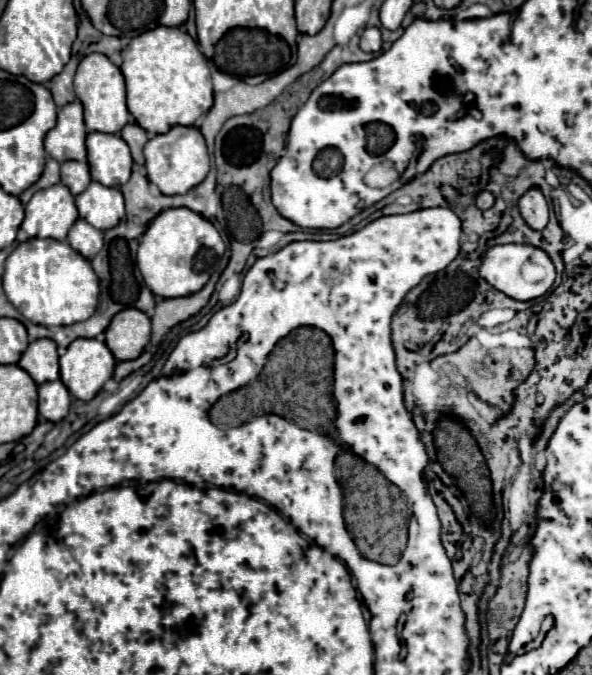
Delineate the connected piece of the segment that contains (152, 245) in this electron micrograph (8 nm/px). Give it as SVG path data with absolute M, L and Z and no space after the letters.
M169 208L161 212L145 230L137 250L137 266L147 288L161 298L185 298L199 292L209 276L211 266L223 256L225 244L215 226L189 208Z

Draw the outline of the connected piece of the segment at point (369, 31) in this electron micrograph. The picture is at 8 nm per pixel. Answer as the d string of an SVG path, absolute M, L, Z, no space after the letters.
M365 28L363 30L361 50L363 52L379 52L381 50L381 32L379 32L379 28Z

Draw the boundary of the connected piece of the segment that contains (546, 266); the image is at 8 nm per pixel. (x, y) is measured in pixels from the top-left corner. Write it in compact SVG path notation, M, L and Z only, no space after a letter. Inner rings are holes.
M503 244L503 246L493 246L489 248L489 252L485 252L483 262L481 262L481 276L485 276L485 280L489 284L493 284L499 292L507 294L509 298L515 300L533 300L543 296L555 282L555 266L551 262L551 258L547 256L545 250L541 248L533 248L531 244ZM525 266L537 266L537 276L535 280L531 280L529 274L525 274Z

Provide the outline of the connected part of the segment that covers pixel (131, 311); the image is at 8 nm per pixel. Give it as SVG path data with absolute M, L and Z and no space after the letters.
M125 308L125 312L119 312L105 330L105 344L119 362L135 360L147 346L149 336L149 316L145 312L137 312L137 308Z

